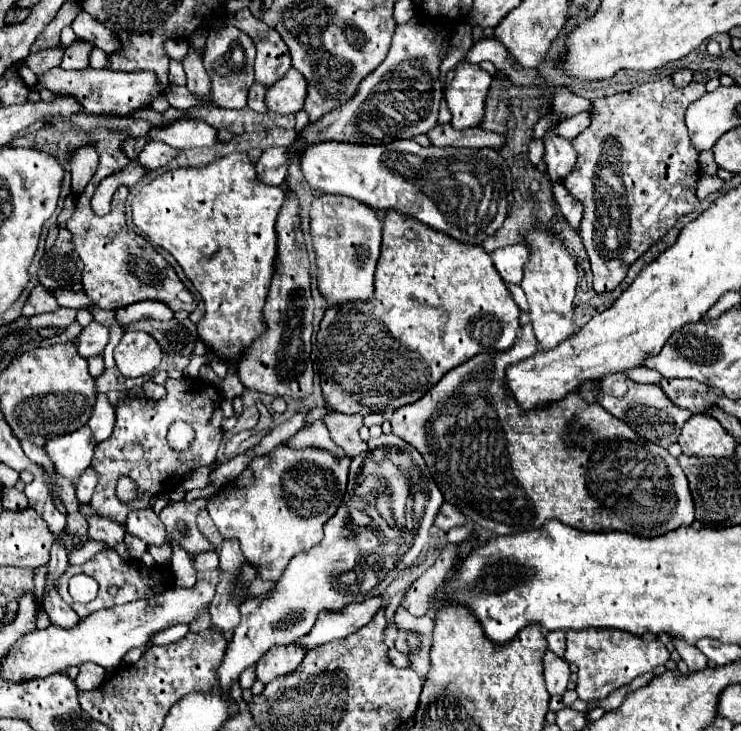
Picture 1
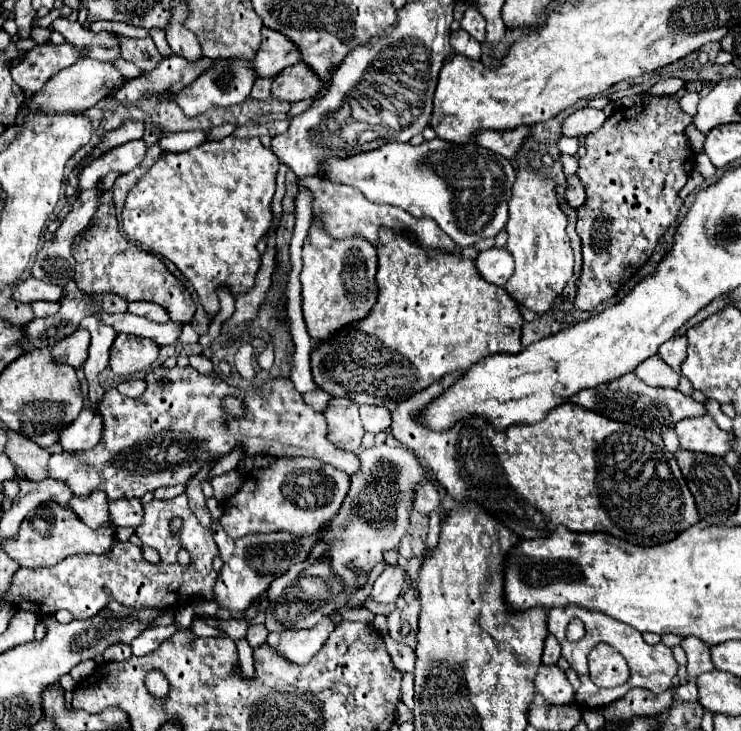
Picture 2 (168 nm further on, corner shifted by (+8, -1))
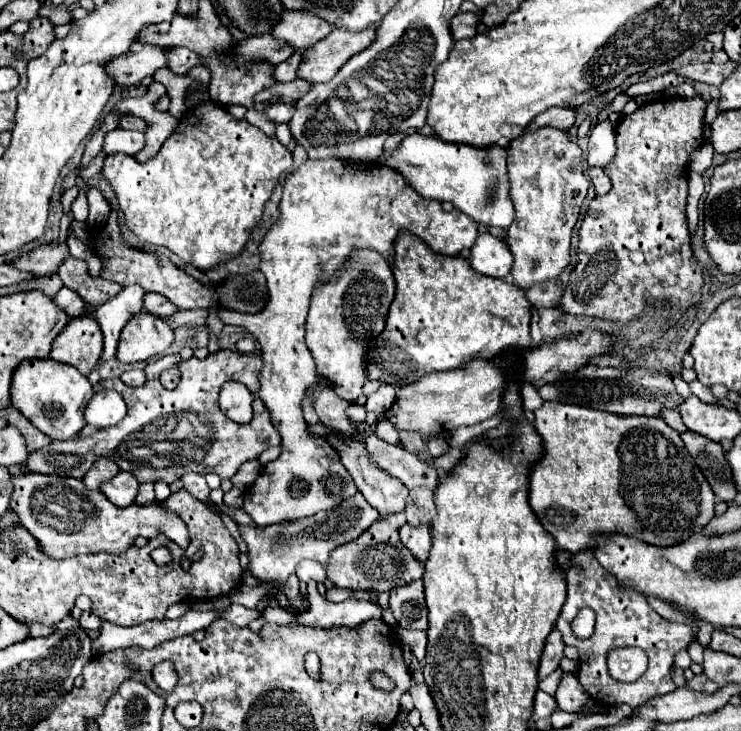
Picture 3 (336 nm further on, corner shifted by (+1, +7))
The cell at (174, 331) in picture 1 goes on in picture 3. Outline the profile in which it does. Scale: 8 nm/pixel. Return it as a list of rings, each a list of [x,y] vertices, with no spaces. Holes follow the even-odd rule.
[[[67,258],[67,262],[63,262],[63,266],[59,268],[59,278],[61,282],[75,290],[83,302],[87,302],[89,308],[103,304],[107,298],[113,298],[119,290],[121,284],[115,282],[103,282],[103,278],[93,278],[89,274],[87,262],[77,260],[77,258]]]

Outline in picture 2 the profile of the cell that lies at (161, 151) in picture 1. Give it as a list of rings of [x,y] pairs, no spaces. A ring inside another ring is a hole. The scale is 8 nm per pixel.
[[[132,140],[132,142],[126,142],[122,146],[116,146],[108,152],[104,152],[100,158],[96,158],[90,166],[86,166],[82,170],[78,190],[82,192],[82,190],[94,188],[96,182],[110,170],[118,170],[122,174],[132,172],[142,162],[144,152],[146,152],[144,140]]]

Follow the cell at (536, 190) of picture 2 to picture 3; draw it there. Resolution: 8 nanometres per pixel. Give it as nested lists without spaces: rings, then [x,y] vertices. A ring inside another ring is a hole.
[[[537,130],[535,134],[523,134],[509,146],[509,180],[511,198],[515,204],[515,220],[507,230],[507,244],[515,256],[513,280],[519,288],[529,290],[531,286],[559,278],[559,274],[571,264],[571,234],[577,224],[579,210],[587,190],[591,186],[587,174],[581,170],[581,150],[573,138],[563,130]]]

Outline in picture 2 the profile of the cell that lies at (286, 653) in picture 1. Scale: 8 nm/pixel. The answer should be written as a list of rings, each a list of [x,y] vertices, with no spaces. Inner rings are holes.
[[[332,614],[324,616],[316,626],[306,630],[284,630],[284,632],[270,632],[268,646],[284,654],[290,662],[306,664],[324,644],[324,640],[332,634],[336,622],[332,622]]]

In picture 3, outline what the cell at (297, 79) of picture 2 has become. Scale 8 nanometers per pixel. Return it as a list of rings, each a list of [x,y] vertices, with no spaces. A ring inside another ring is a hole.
[[[375,26],[355,34],[347,34],[347,30],[333,30],[327,38],[319,40],[301,54],[297,76],[309,84],[329,82],[347,62],[347,58],[359,54],[359,50],[365,50],[373,38]]]

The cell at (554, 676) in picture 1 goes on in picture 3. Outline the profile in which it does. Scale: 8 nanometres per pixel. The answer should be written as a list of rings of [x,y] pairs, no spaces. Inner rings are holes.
[[[563,672],[557,692],[555,692],[555,700],[561,710],[573,712],[573,710],[579,710],[579,706],[583,706],[583,702],[589,700],[589,694],[583,690],[583,686],[579,684],[575,674]]]

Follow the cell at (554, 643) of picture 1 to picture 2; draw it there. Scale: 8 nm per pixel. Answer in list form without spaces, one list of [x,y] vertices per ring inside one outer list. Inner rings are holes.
[[[550,634],[550,636],[546,638],[546,644],[544,644],[542,664],[544,664],[544,666],[552,666],[552,664],[558,662],[558,658],[560,658],[560,644],[558,644],[558,640]]]

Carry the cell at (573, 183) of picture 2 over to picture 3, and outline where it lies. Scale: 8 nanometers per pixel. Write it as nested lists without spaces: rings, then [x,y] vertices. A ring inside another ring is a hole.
[[[589,168],[589,178],[595,186],[595,194],[607,194],[611,190],[611,182],[601,168]]]

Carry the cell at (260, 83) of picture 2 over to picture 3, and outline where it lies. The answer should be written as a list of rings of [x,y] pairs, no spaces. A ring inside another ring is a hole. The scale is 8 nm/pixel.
[[[293,54],[293,56],[287,58],[285,62],[277,64],[275,70],[273,70],[273,74],[271,74],[273,80],[275,80],[275,82],[291,82],[291,80],[295,80],[295,78],[297,78],[295,70],[297,70],[297,66],[299,66],[299,58],[301,58],[301,54]]]

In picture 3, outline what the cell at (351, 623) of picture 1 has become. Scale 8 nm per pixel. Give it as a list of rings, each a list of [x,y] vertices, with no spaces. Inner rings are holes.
[[[405,524],[405,526],[399,528],[399,536],[401,536],[401,544],[411,550],[411,554],[415,556],[417,562],[427,560],[427,554],[429,554],[429,548],[431,548],[431,534],[429,534],[427,524],[423,524],[419,528]]]

